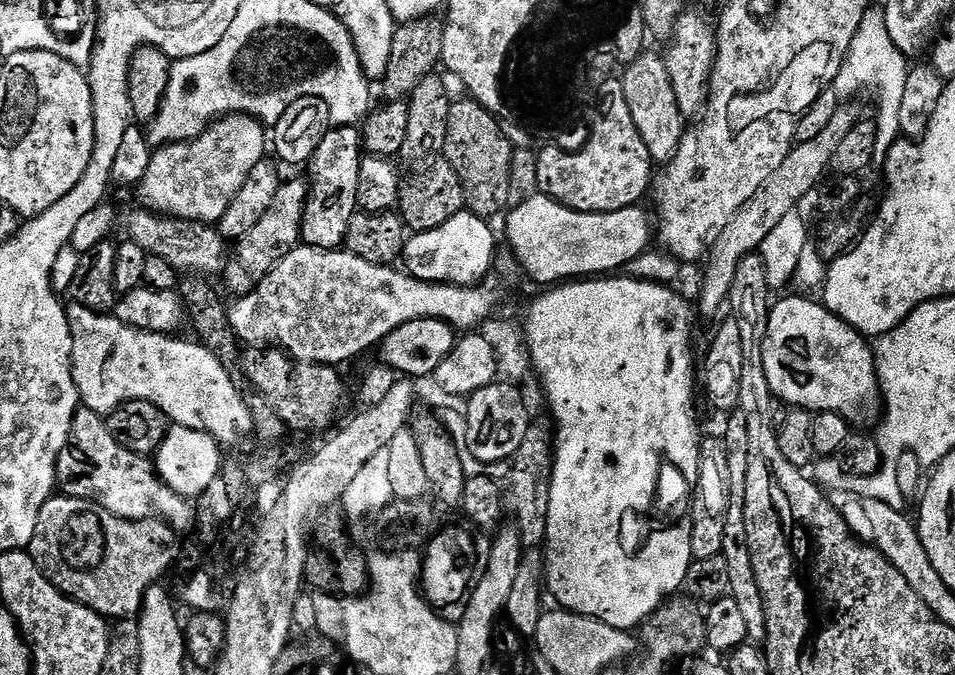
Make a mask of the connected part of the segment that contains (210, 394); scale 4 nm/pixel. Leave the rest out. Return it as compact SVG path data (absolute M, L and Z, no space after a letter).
M71 305L66 315L72 325L70 351L72 353L72 380L79 391L81 403L102 416L119 408L127 401L148 401L158 406L160 412L173 425L204 431L217 437L232 434L231 371L202 342L178 340L173 335L163 335L128 326L112 314L100 314Z

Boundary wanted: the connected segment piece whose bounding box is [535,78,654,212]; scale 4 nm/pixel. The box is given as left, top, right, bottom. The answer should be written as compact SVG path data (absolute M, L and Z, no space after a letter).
M623 79L606 81L598 88L598 95L604 102L603 119L595 139L587 145L586 150L539 153L535 161L537 189L580 212L620 211L639 205L647 192L649 195L654 180L654 161L648 154L646 142L634 126L630 106L624 97Z

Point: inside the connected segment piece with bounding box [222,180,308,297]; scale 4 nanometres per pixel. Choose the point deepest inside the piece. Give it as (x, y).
(280, 230)

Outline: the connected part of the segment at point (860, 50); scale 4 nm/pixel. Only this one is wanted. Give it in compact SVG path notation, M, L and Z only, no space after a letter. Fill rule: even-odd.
M870 6L859 24L858 32L854 36L854 42L843 60L842 69L835 76L835 82L830 88L835 92L837 101L844 102L853 99L858 92L865 88L882 90L876 98L884 98L886 104L886 120L884 120L884 142L895 145L901 137L904 125L903 100L910 71L910 62L894 46L886 30L885 14L883 7ZM866 80L866 87L864 85Z

